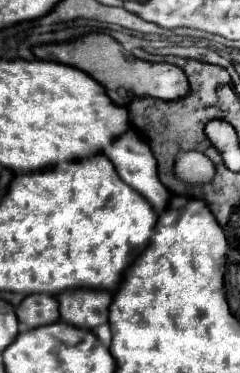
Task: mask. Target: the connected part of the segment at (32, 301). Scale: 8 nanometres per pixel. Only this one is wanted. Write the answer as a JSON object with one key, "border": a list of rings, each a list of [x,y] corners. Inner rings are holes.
{"border":[[[32,294],[26,296],[16,308],[16,316],[28,328],[40,328],[58,322],[58,302],[50,294]]]}

